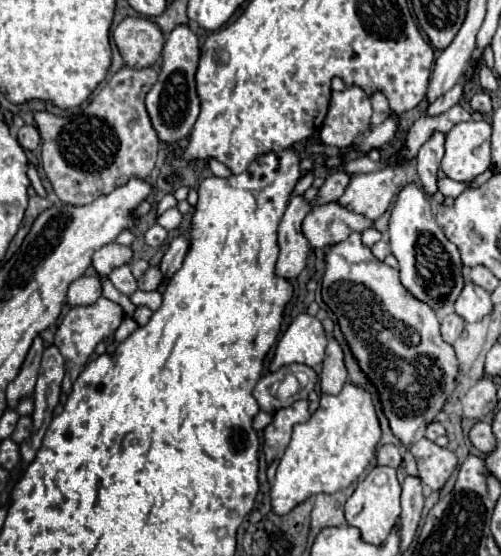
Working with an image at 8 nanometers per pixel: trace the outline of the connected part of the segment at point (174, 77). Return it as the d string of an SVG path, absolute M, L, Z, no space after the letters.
M178 26L168 34L168 42L162 52L162 68L158 74L158 82L152 86L152 90L146 94L146 110L150 116L150 122L166 146L172 146L180 142L182 138L190 136L190 130L194 128L194 122L200 114L200 98L196 92L196 70L198 70L198 58L200 58L200 46L196 34L188 26Z

